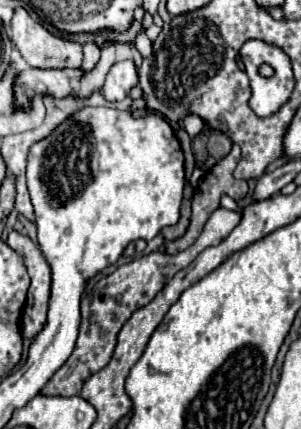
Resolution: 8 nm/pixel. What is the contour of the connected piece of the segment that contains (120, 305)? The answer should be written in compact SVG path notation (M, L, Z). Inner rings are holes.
M218 208L216 212L212 212L210 220L206 222L200 238L188 246L186 250L168 256L162 250L146 254L146 256L138 256L134 258L134 262L126 262L120 268L116 268L110 276L102 278L90 294L86 294L82 298L82 322L80 322L80 336L76 340L76 348L70 354L70 358L66 360L66 364L50 378L50 382L42 388L42 394L46 396L76 396L82 390L82 384L98 370L102 370L116 348L116 336L120 332L120 328L124 326L124 322L134 314L134 310L144 308L148 302L154 300L154 296L166 286L166 282L180 272L182 268L186 268L204 248L218 244L222 238L226 238L234 226L240 222L240 214L236 210L226 210L226 208Z

